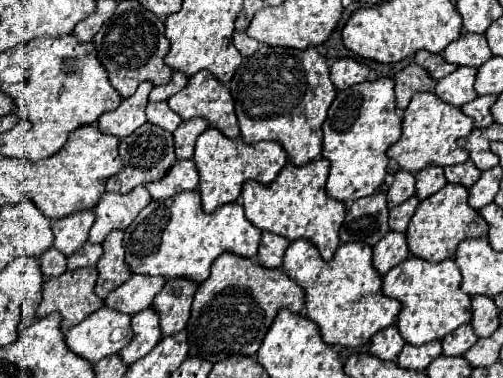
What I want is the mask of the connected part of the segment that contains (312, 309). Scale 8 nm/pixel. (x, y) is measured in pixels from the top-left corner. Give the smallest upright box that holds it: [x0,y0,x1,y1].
[283,239,401,347]

